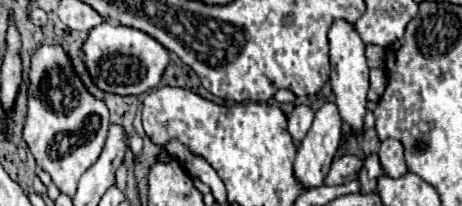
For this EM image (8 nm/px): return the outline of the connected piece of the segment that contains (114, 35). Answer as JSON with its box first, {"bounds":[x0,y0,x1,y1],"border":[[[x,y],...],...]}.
{"bounds":[82,21,168,95],"border":[[[110,21],[88,31],[82,43],[82,55],[94,85],[114,95],[140,95],[154,89],[168,65],[168,51],[156,39],[150,39],[144,31],[134,31],[132,27]]]}

